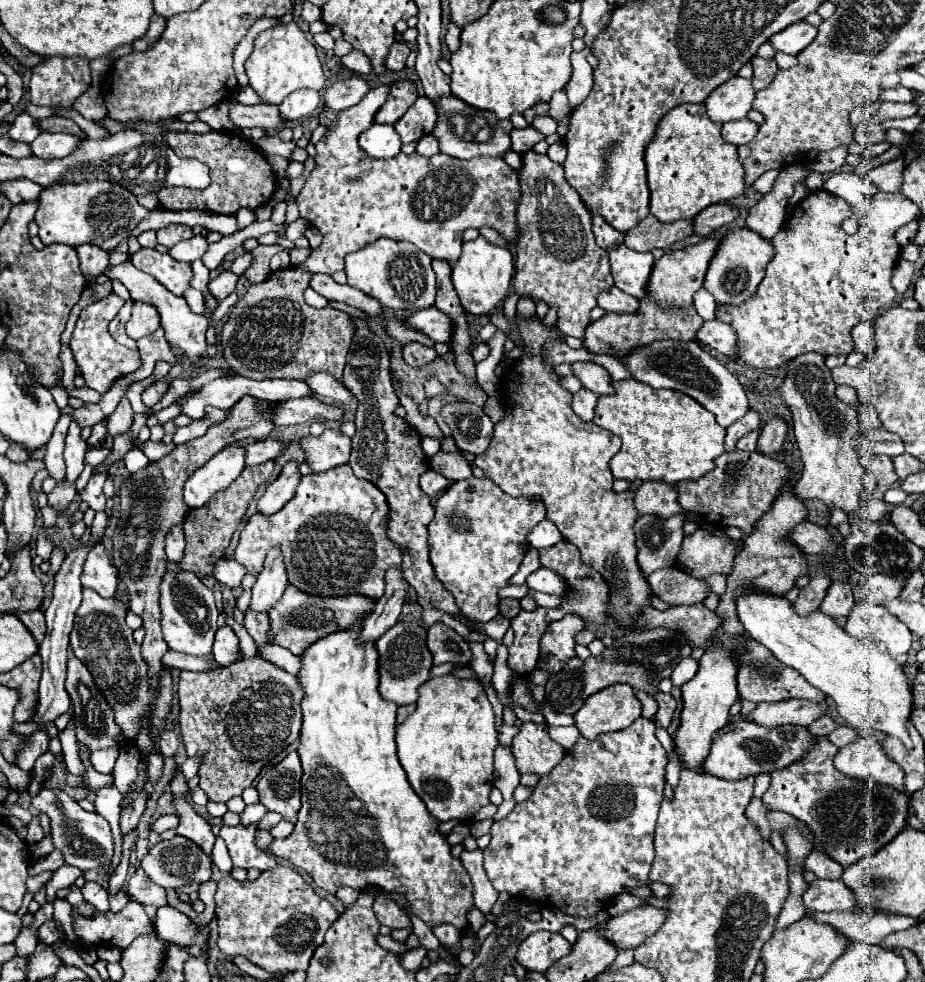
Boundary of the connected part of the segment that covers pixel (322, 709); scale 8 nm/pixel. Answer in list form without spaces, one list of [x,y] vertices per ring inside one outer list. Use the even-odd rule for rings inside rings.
[[[355,623],[355,627],[351,627],[351,631],[335,631],[331,635],[325,635],[323,639],[319,639],[319,643],[313,643],[311,647],[307,647],[307,651],[303,651],[301,655],[301,671],[297,673],[299,685],[303,687],[303,725],[301,725],[301,735],[299,735],[299,759],[301,759],[301,767],[303,767],[303,779],[301,779],[301,809],[299,809],[299,819],[295,823],[293,833],[287,839],[273,839],[273,843],[269,845],[269,853],[289,861],[291,865],[307,871],[311,875],[311,879],[315,881],[317,887],[329,891],[329,893],[337,893],[337,889],[341,885],[349,885],[357,891],[363,891],[371,885],[377,885],[379,889],[391,891],[391,893],[399,893],[407,899],[407,915],[419,915],[429,927],[441,925],[441,923],[451,923],[455,925],[459,931],[463,931],[467,927],[467,911],[473,907],[473,885],[469,879],[469,873],[465,871],[465,867],[461,865],[459,859],[455,859],[449,853],[449,843],[447,839],[437,831],[439,821],[427,811],[427,807],[423,807],[423,801],[415,795],[413,787],[409,785],[405,771],[397,759],[397,745],[395,745],[395,713],[397,713],[397,705],[391,701],[385,701],[379,695],[379,671],[377,671],[377,661],[379,661],[379,653],[375,643],[359,643],[359,629],[363,629],[361,623]]]

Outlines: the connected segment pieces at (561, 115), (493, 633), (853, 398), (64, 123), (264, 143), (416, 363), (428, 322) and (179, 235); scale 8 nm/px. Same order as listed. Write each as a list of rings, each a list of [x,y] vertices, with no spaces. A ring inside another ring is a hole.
[[[557,91],[551,101],[549,101],[549,117],[557,121],[557,135],[559,139],[563,139],[567,135],[567,125],[569,125],[569,117],[571,117],[571,105],[567,101],[565,91]]]
[[[497,615],[495,619],[491,619],[491,621],[485,623],[485,625],[483,625],[483,623],[477,623],[477,629],[483,631],[485,635],[489,635],[489,637],[495,637],[495,639],[501,643],[505,631],[509,629],[509,619],[503,617],[503,615]]]
[[[839,385],[839,387],[837,387],[837,391],[835,391],[835,397],[837,397],[841,403],[851,405],[853,409],[857,409],[857,405],[859,405],[859,401],[857,401],[857,393],[855,393],[855,389],[853,389],[853,387]]]
[[[51,117],[51,119],[43,119],[39,121],[41,131],[51,131],[51,133],[71,133],[71,135],[85,135],[85,131],[71,119],[65,117]],[[51,125],[51,127],[49,127]]]
[[[265,135],[259,141],[255,141],[255,145],[265,153],[265,155],[281,155],[281,157],[289,157],[291,151],[295,149],[295,141],[281,141],[277,135]]]
[[[409,343],[403,347],[403,359],[407,361],[407,365],[411,365],[415,369],[431,363],[435,357],[437,357],[437,353],[433,347],[423,347],[419,343]]]
[[[427,307],[427,309],[415,311],[407,319],[407,325],[423,331],[433,341],[441,341],[441,343],[449,343],[451,335],[453,335],[451,319],[445,313],[441,313],[437,307]]]
[[[171,225],[157,231],[157,241],[165,247],[173,247],[179,241],[185,241],[193,237],[192,229],[186,225]]]

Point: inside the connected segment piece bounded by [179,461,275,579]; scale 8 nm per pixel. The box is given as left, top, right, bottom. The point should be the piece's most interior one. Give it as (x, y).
(208, 530)

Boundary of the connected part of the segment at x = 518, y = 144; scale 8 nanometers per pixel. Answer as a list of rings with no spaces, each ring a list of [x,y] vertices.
[[[531,125],[525,129],[513,129],[511,131],[511,149],[517,153],[525,153],[541,139],[545,139],[545,137],[539,131],[535,131]]]

